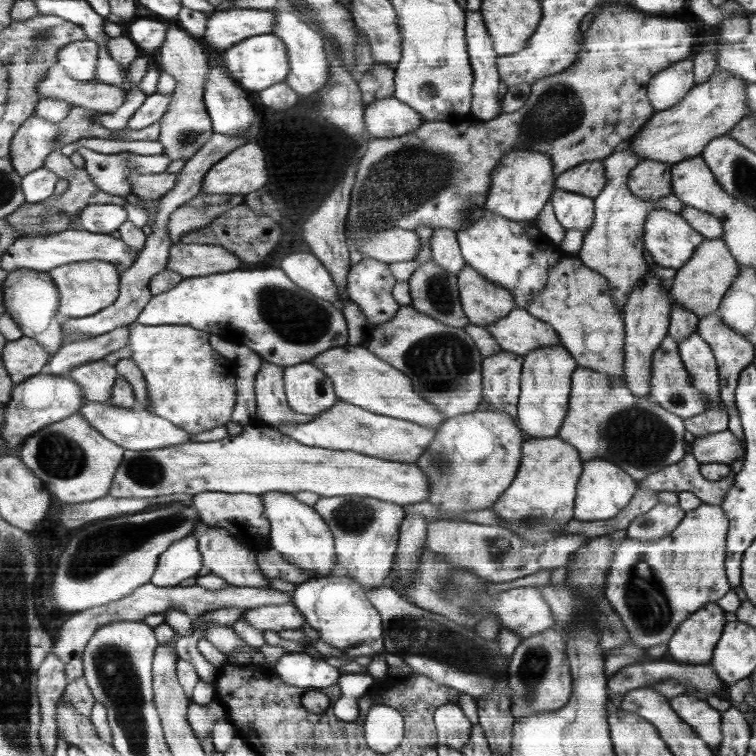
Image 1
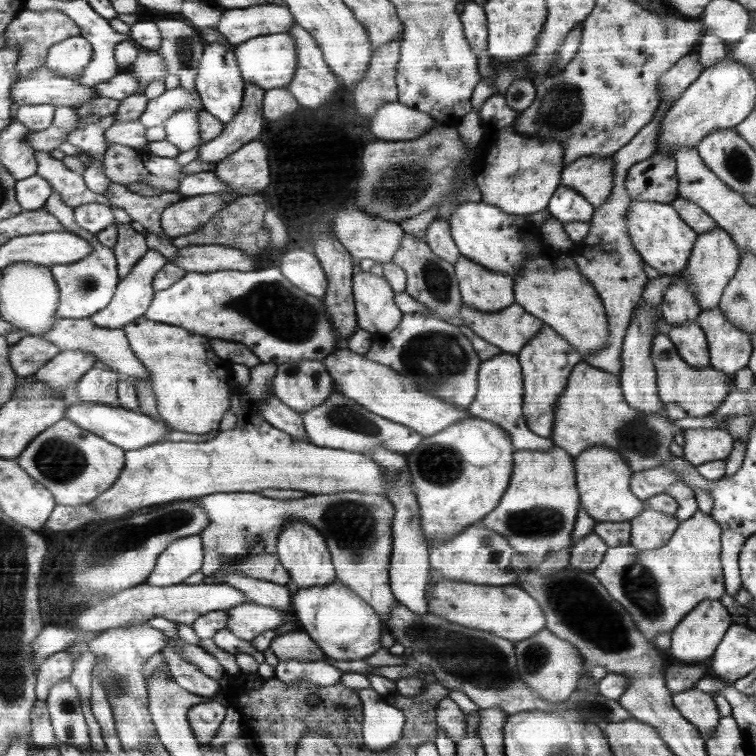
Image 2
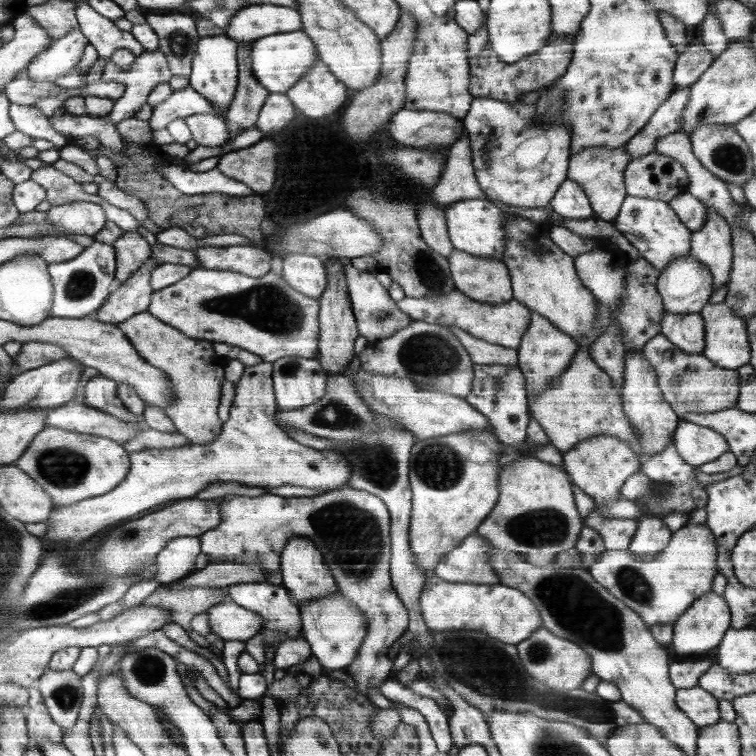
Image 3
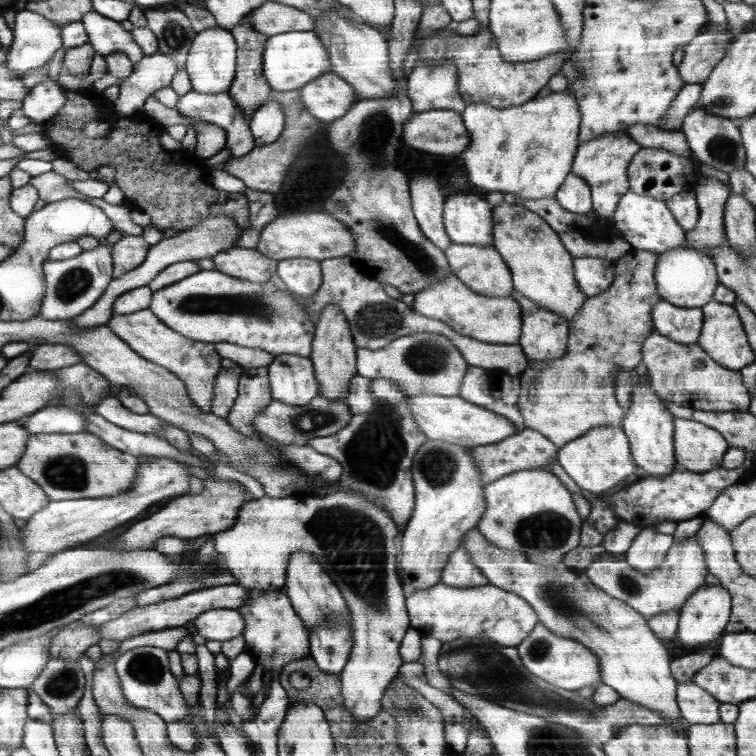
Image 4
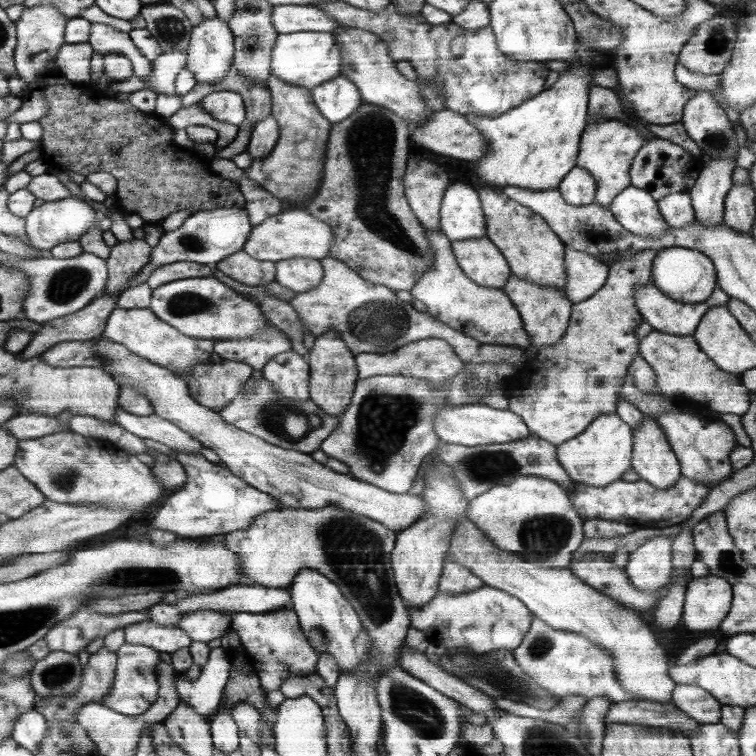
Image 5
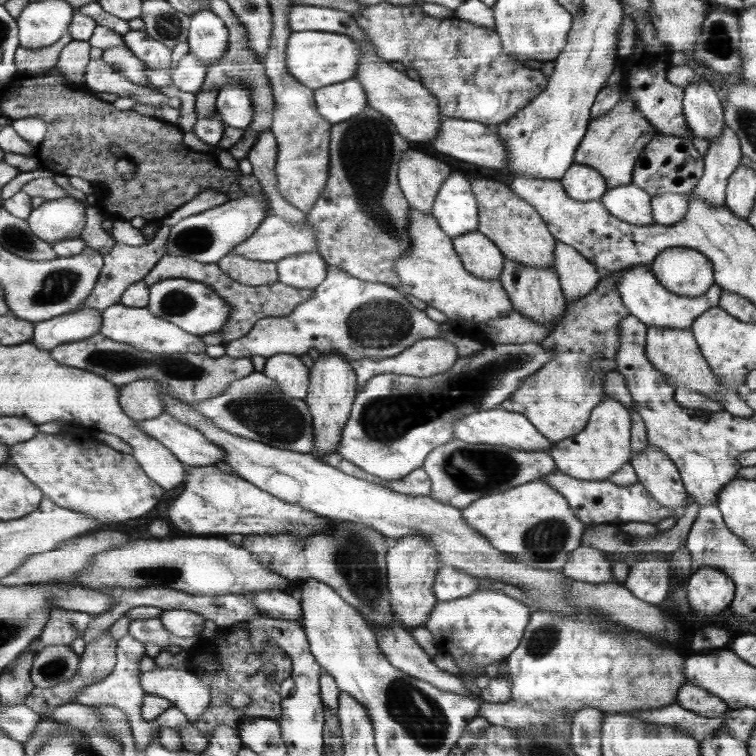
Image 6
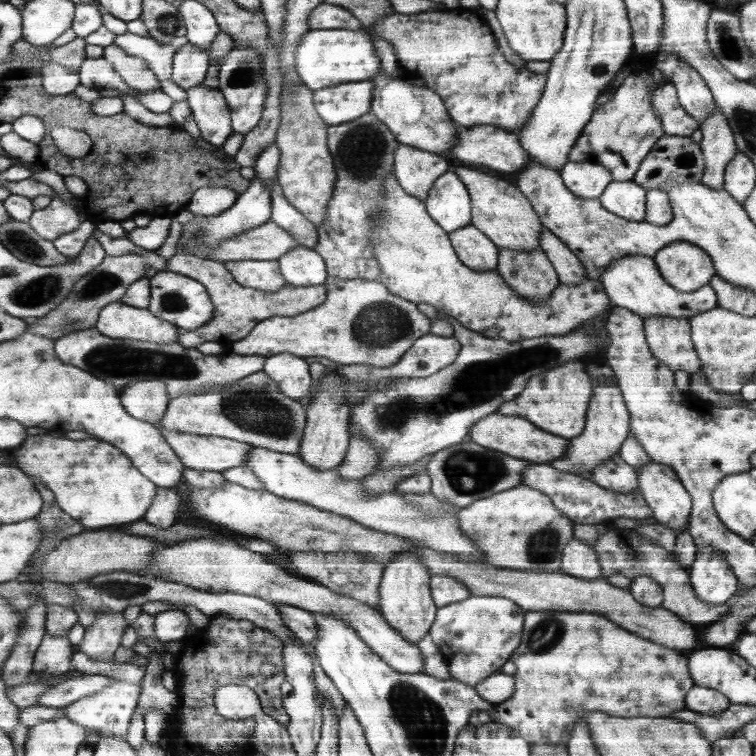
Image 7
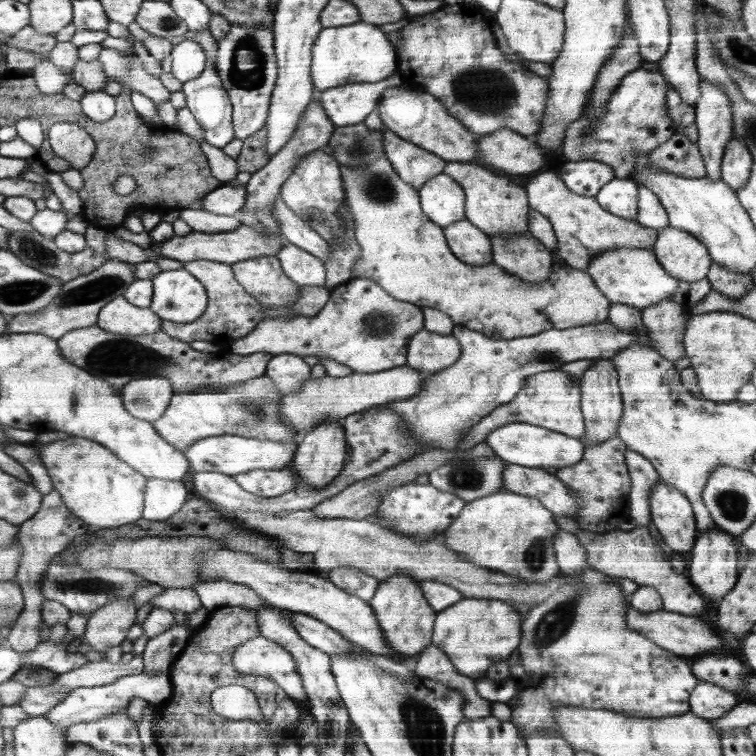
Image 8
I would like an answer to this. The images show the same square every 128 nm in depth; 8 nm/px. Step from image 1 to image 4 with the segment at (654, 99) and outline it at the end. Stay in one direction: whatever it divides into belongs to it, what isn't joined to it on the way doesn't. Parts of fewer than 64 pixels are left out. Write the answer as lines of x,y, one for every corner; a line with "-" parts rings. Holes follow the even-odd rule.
712,23
707,25
701,35
682,48
681,79
688,84
703,84
733,40
728,32
720,32

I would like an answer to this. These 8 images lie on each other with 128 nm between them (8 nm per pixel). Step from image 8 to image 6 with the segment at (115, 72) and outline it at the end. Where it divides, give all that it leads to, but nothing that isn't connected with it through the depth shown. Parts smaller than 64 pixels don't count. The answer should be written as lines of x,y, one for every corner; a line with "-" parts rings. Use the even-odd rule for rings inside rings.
124,45
103,50
102,59
111,64
116,71
120,71
130,82
145,85
147,79
147,66
130,49

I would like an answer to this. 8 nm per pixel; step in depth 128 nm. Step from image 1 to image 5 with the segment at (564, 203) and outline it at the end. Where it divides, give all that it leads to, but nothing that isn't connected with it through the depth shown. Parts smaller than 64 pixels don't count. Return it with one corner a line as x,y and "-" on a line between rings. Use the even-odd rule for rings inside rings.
576,166
562,179
558,190
568,204
589,205
596,198
597,180
586,169

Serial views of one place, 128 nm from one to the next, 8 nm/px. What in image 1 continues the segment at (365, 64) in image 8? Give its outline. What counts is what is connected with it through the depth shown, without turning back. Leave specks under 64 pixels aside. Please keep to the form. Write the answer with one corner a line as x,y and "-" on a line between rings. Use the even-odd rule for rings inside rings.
272,33
242,40
228,51
224,51
222,58
233,79
249,92
264,91
273,84
285,82
289,75
288,49
284,42

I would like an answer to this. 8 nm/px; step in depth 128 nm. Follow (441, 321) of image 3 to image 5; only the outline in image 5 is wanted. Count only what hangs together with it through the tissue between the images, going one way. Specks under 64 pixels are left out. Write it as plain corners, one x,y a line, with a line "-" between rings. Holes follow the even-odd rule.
430,232
429,241
434,253
437,253
437,262
412,288
410,294
413,299
422,302
433,318
436,317
466,336
474,337
482,344
500,344
522,349
529,347
532,337
526,332
520,310
513,304
512,298
499,288
485,287
470,280
458,265
452,242
443,233

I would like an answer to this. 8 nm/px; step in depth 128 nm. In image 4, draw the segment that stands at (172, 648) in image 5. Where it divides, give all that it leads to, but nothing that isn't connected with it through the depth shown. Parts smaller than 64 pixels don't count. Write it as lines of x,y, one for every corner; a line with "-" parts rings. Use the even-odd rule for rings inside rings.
182,626
131,636
119,643
117,655
121,654
122,651
126,652
127,650
132,650
139,646
156,646
166,651
174,651
176,645
187,635
187,633
185,627

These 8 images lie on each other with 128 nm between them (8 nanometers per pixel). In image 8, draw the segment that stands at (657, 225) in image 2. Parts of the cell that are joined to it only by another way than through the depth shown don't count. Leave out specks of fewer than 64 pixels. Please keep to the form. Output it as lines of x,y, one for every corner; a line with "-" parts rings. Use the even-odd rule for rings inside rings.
615,178
601,188
595,196
596,202
616,216
635,220
638,212
638,187
639,184
633,178

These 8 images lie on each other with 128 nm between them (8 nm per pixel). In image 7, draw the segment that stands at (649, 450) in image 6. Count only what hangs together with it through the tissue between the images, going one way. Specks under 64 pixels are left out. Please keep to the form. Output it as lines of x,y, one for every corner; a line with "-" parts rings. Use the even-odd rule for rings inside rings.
651,461
638,470
638,490
658,523
675,533
689,526
692,496
671,466

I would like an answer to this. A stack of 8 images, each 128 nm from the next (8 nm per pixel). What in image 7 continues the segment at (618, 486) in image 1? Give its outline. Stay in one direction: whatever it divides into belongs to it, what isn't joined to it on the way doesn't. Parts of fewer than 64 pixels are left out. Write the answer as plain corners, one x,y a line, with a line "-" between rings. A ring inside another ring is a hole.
610,382
594,384
594,394
590,397
585,430
569,443
569,450
558,460
549,463
552,468
577,475
578,471
592,471
614,455
620,454
621,447
629,438
631,412
625,404
621,388

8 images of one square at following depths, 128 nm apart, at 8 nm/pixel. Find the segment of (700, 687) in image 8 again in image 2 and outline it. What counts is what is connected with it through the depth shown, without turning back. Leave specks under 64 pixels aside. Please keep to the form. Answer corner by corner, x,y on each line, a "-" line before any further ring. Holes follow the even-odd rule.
696,687
673,695
673,703
680,710
681,716
696,725
701,737
706,741
712,738
721,718
713,697
712,694
702,692

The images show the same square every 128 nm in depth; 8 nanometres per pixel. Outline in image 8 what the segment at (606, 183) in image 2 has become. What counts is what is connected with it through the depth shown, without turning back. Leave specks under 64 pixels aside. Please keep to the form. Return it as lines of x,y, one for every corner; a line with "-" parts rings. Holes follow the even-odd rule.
638,68
636,71
629,72
613,92
603,114
592,118
592,125
587,116
568,123
564,131
561,156
572,162
602,161
613,165
616,169
616,178
632,178
635,156
652,152
657,146
672,138
675,133
666,106
668,85
668,80
658,71

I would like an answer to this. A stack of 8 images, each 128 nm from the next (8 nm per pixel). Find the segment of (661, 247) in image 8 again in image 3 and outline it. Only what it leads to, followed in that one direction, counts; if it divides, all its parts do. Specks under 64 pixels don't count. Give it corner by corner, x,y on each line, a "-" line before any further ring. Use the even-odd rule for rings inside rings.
692,254
669,264
656,282
665,312
698,314
713,294
712,276

